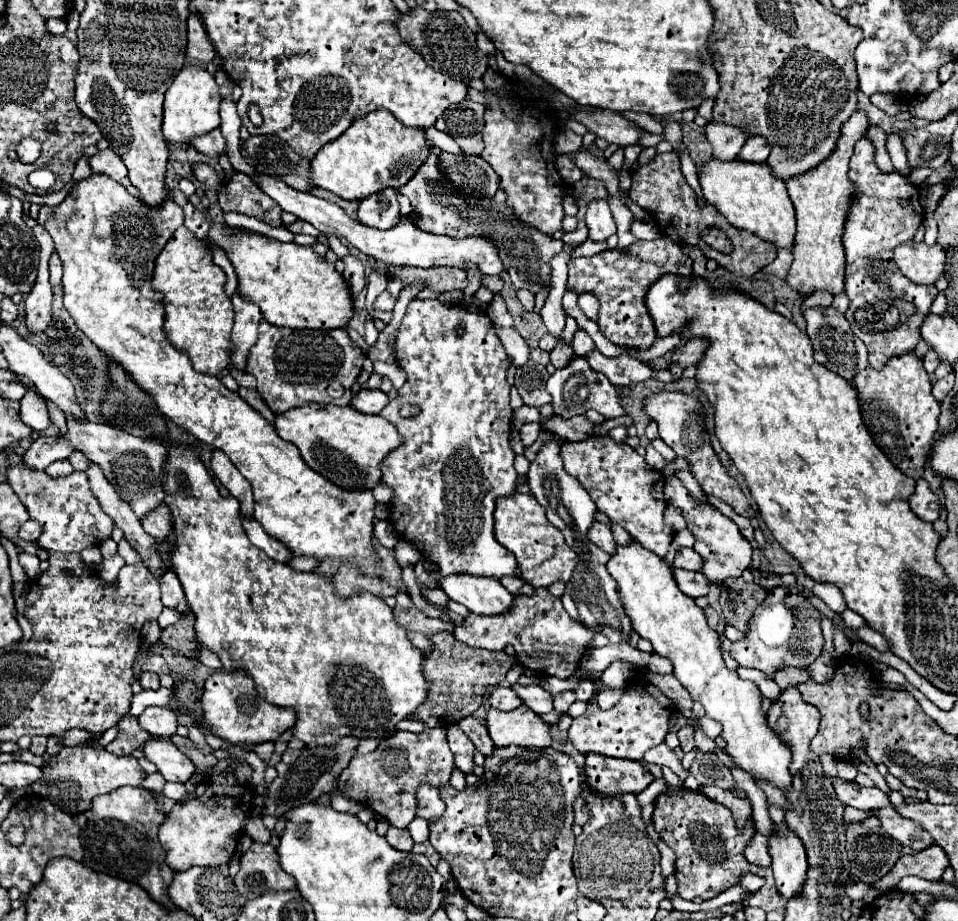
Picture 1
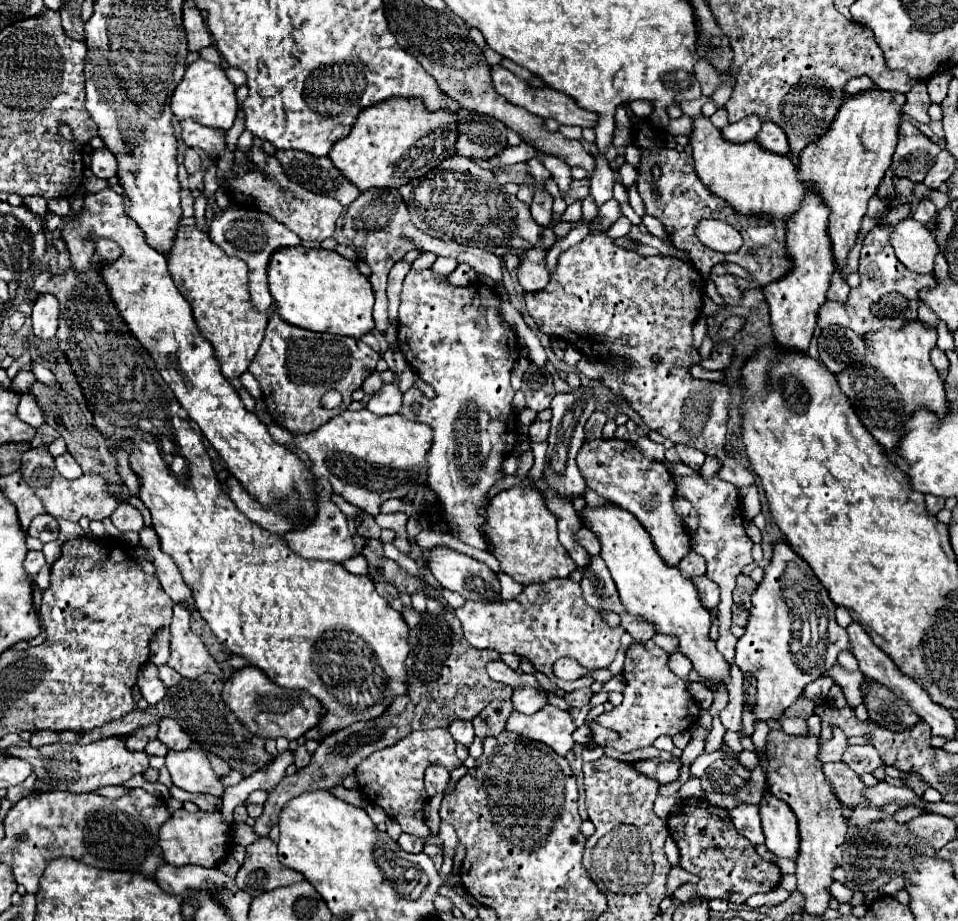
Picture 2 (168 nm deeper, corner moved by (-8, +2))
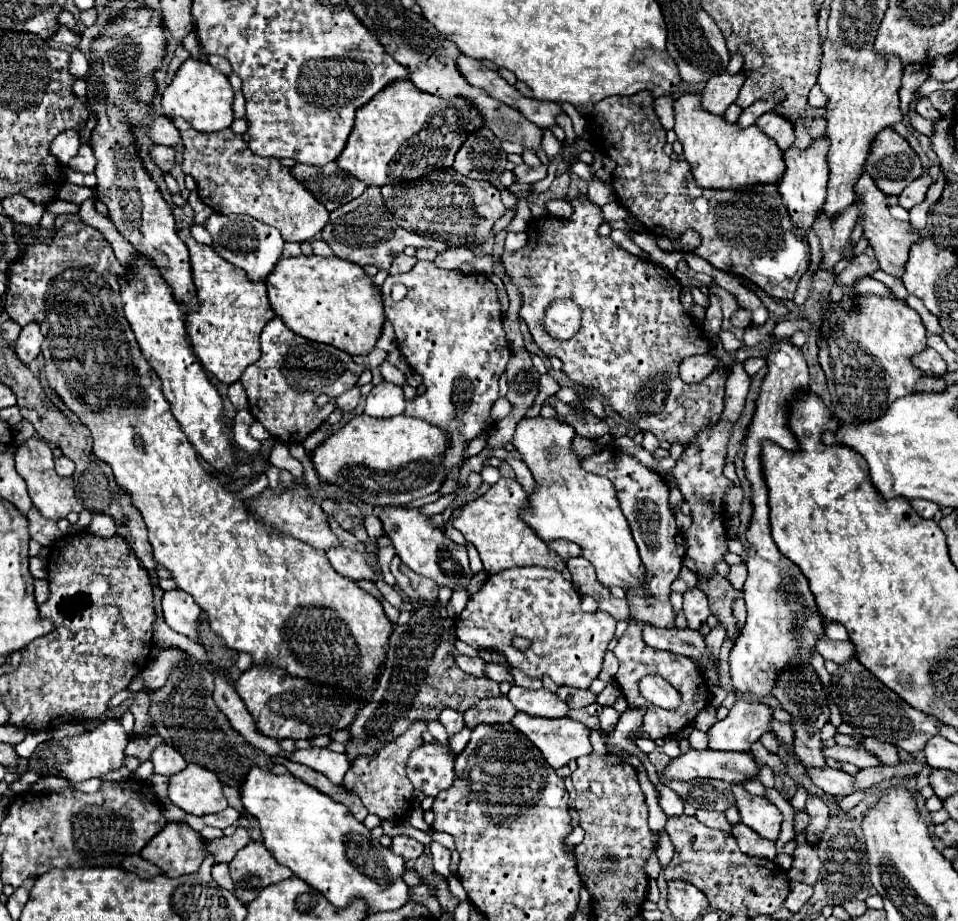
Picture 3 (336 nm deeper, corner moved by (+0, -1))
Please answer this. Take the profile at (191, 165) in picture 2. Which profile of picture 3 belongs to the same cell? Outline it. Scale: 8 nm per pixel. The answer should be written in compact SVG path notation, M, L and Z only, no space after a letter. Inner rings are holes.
M154 144L150 148L150 158L156 162L156 166L162 170L162 172L170 172L170 168L174 166L174 148L170 146L160 146L160 144Z

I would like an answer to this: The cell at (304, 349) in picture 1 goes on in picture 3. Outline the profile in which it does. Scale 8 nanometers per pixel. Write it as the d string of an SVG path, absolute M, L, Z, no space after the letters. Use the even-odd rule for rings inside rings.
M278 316L264 326L260 340L260 360L248 366L240 378L248 394L252 410L250 414L282 444L300 444L308 434L322 426L334 410L332 402L318 408L316 398L320 394L336 398L338 394L344 394L346 390L354 388L362 374L362 368L352 360L350 354L334 346L318 344L294 334L284 326L284 322Z

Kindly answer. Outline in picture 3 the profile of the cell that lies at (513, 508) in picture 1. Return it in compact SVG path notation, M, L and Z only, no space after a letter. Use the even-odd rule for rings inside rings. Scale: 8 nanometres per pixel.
M500 478L478 500L464 504L462 512L452 520L452 526L460 530L464 538L478 550L480 560L484 562L484 570L488 574L514 566L542 566L560 572L564 570L566 564L554 554L554 550L550 550L548 544L540 540L528 524L520 520L520 510L524 504L528 504L528 496L522 486L516 480Z

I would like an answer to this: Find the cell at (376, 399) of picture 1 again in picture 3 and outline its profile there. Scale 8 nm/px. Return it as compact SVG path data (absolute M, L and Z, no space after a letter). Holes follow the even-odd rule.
M390 382L376 384L372 392L366 396L364 414L374 418L392 418L402 414L406 408L406 398L402 400L402 394L404 394L402 386Z

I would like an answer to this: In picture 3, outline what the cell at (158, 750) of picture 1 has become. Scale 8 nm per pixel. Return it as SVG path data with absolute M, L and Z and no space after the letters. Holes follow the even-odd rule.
M188 764L180 774L170 776L168 798L186 814L206 816L228 807L222 794L222 782L210 770Z

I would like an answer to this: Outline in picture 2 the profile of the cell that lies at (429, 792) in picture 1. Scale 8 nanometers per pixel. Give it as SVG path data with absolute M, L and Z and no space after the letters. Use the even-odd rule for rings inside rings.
M430 765L426 769L426 779L424 781L426 781L428 797L434 797L434 795L446 791L446 787L450 783L450 773L440 765Z

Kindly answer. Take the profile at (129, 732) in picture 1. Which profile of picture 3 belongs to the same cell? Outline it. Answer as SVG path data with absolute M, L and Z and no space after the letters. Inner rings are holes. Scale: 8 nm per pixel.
M150 736L150 738L130 738L130 742L128 742L124 754L126 754L126 756L134 756L134 758L146 762L146 760L150 760L152 750L154 750L156 746L160 746L162 742L164 742L164 740L162 740L160 736Z

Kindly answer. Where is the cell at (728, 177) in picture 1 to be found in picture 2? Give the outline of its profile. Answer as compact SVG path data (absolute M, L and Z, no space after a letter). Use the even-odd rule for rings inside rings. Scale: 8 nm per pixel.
M704 115L694 117L694 123L690 145L694 149L692 157L696 163L696 173L702 183L734 207L734 211L740 211L740 215L760 215L788 221L802 207L804 187L796 175L796 165L788 157L772 155L756 145L756 141L742 145L728 143L722 139L720 129L714 127Z

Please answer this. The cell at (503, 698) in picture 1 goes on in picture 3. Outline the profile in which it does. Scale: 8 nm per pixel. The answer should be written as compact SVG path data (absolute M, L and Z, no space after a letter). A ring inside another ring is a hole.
M512 686L512 690L508 692L508 698L520 712L530 716L566 718L570 716L570 710L572 710L558 698L558 694L552 694L546 688L526 690L520 686Z

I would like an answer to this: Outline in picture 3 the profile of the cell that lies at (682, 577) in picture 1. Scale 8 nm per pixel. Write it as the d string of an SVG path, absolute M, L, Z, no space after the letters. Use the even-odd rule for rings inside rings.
M692 588L684 594L684 614L688 618L688 628L700 630L706 624L706 618L710 616L708 610L708 598L698 588Z

